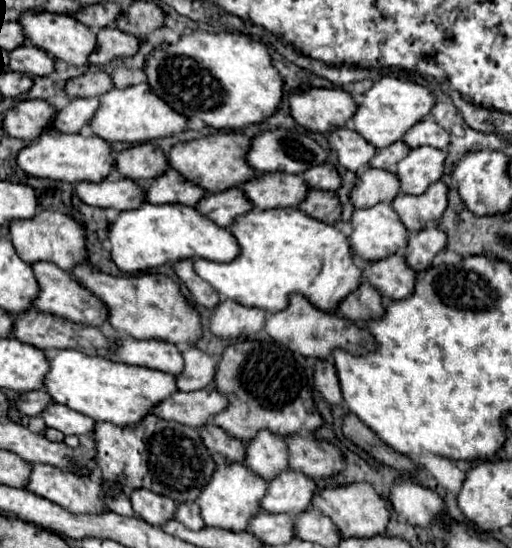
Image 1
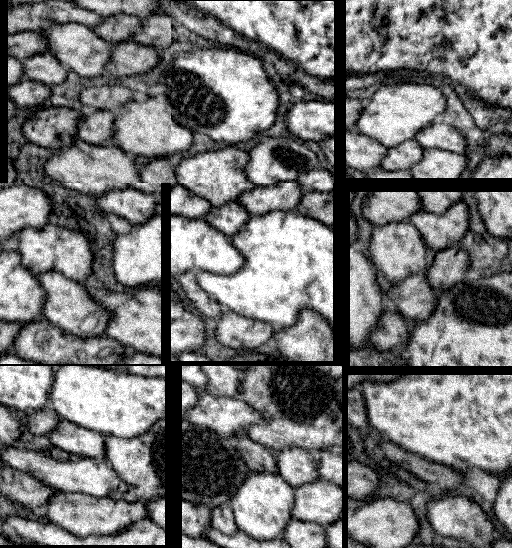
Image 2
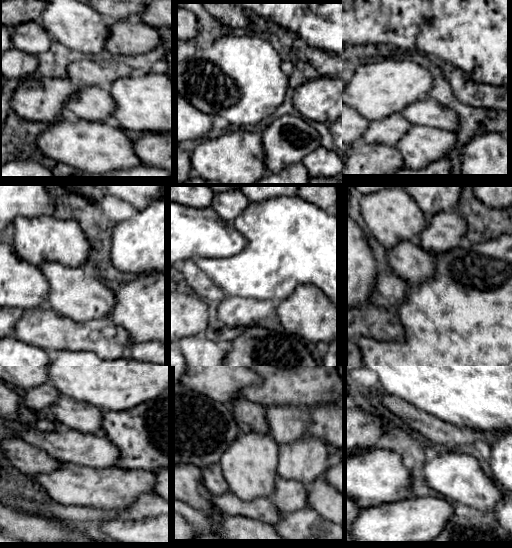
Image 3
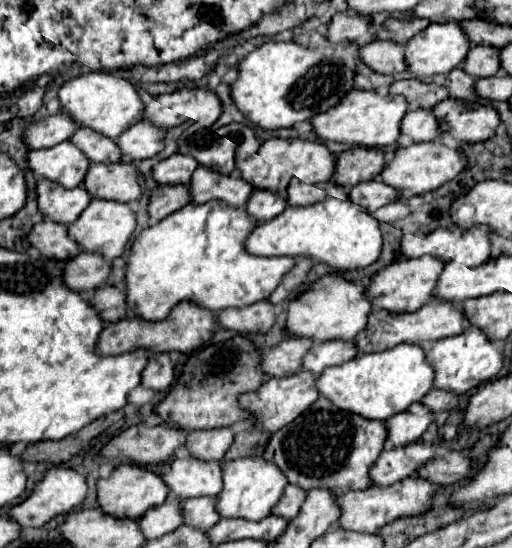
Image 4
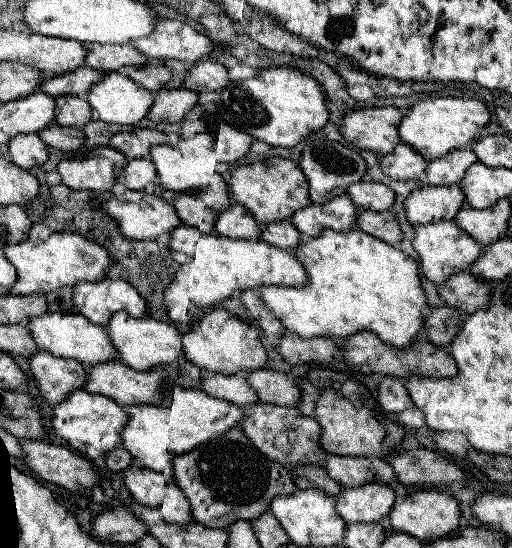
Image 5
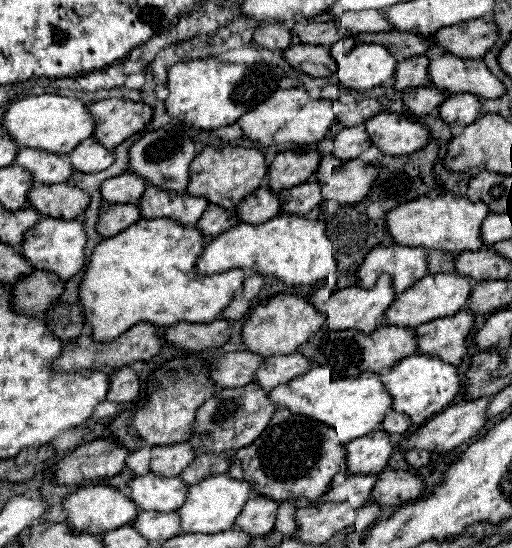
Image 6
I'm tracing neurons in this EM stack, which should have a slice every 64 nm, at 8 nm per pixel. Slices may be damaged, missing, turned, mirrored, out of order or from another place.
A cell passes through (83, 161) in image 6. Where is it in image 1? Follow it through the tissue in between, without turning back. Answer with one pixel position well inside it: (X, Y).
(354, 154)

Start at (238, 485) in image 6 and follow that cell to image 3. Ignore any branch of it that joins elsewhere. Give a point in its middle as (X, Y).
(250, 467)

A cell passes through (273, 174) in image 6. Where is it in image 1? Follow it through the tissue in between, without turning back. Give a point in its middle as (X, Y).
(139, 163)

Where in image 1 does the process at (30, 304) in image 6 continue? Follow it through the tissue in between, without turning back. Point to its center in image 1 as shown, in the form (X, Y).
(392, 278)

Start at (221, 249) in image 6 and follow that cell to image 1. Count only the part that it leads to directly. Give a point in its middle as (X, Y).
(154, 235)

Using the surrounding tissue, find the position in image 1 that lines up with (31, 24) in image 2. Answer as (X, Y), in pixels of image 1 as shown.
(25, 15)

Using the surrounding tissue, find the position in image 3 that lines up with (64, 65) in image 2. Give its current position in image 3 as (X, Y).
(45, 33)

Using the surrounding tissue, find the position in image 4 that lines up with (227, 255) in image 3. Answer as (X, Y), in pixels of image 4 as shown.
(273, 255)

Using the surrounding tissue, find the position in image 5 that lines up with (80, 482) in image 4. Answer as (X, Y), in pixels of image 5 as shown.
(472, 501)

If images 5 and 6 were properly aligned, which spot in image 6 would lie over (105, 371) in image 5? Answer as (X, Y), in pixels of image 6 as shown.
(407, 333)

